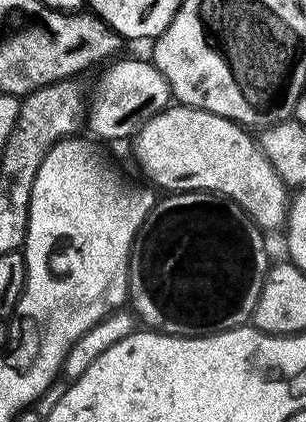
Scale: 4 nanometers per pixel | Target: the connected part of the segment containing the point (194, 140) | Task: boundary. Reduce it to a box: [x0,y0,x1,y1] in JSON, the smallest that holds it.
[135,105,289,233]

